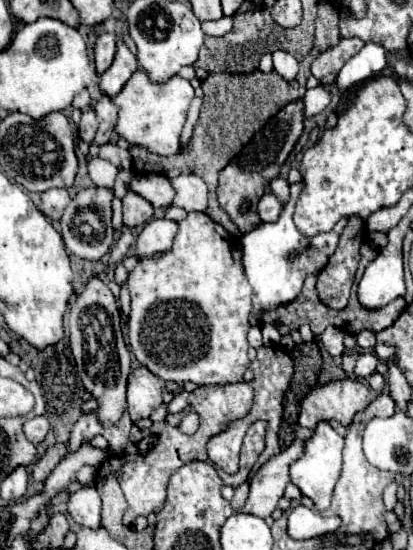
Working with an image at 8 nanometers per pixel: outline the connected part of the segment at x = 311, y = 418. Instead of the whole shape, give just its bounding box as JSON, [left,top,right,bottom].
[298,379,368,431]

